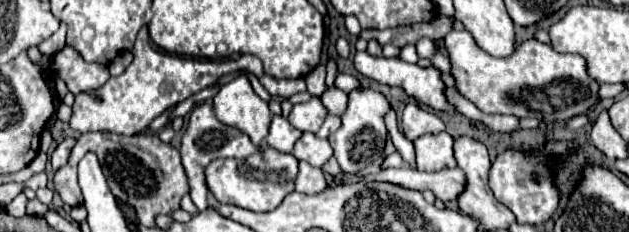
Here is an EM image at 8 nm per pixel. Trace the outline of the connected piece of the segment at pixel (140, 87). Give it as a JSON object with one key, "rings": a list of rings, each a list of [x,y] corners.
{"rings":[[[147,27],[139,31],[133,47],[133,55],[135,59],[125,69],[123,75],[111,77],[103,87],[75,95],[73,115],[69,121],[71,129],[79,133],[109,131],[119,135],[135,135],[145,131],[149,123],[157,115],[161,115],[167,107],[177,105],[187,97],[191,97],[193,93],[217,83],[223,75],[237,73],[241,69],[247,69],[255,77],[263,75],[263,65],[253,55],[243,55],[239,61],[205,61],[205,59],[191,59],[191,57],[179,57],[179,55],[157,51],[151,45]]]}

